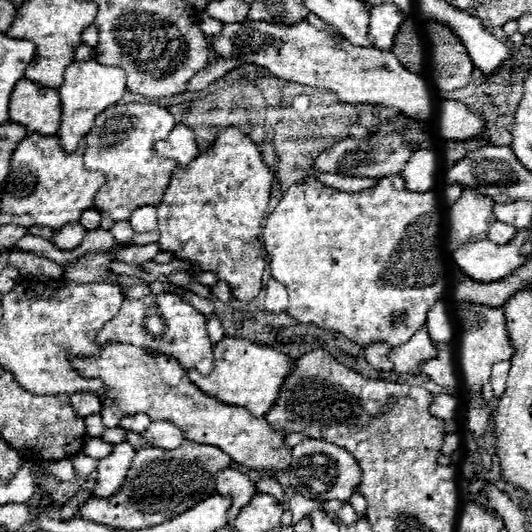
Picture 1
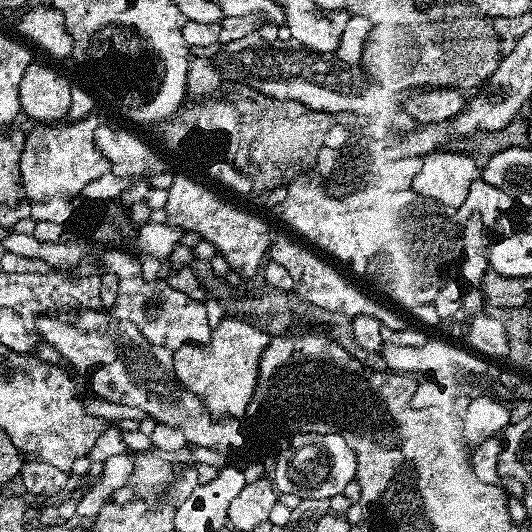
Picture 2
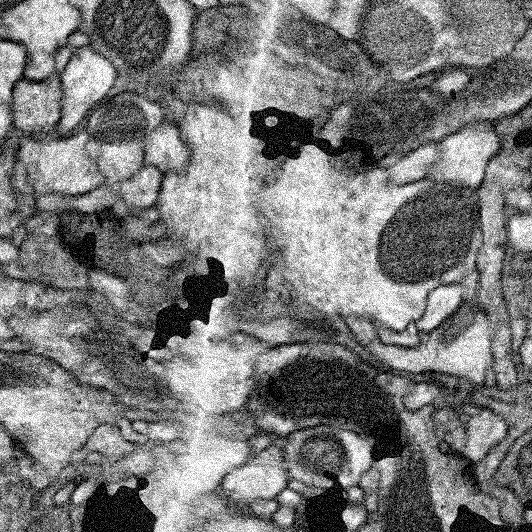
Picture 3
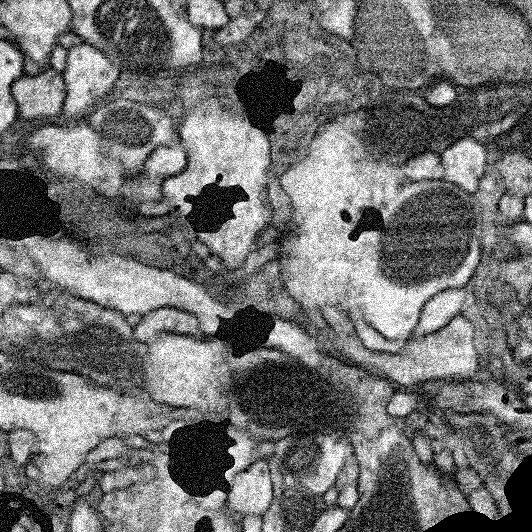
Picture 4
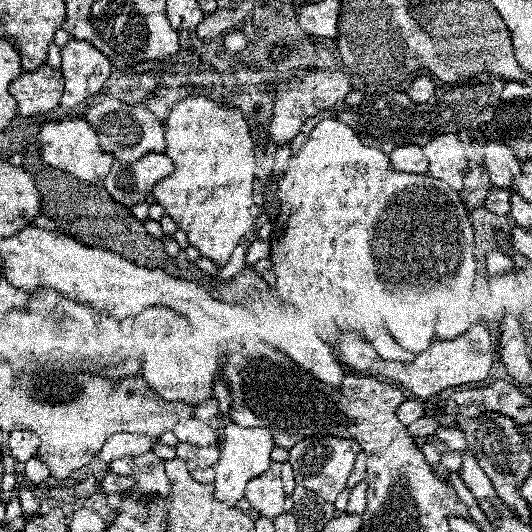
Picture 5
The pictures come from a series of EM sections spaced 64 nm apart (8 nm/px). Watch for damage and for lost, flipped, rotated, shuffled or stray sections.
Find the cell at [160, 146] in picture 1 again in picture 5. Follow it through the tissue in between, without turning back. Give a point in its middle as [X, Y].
[126, 187]

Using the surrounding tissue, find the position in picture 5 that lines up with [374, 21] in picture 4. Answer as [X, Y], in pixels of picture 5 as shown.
[360, 23]

